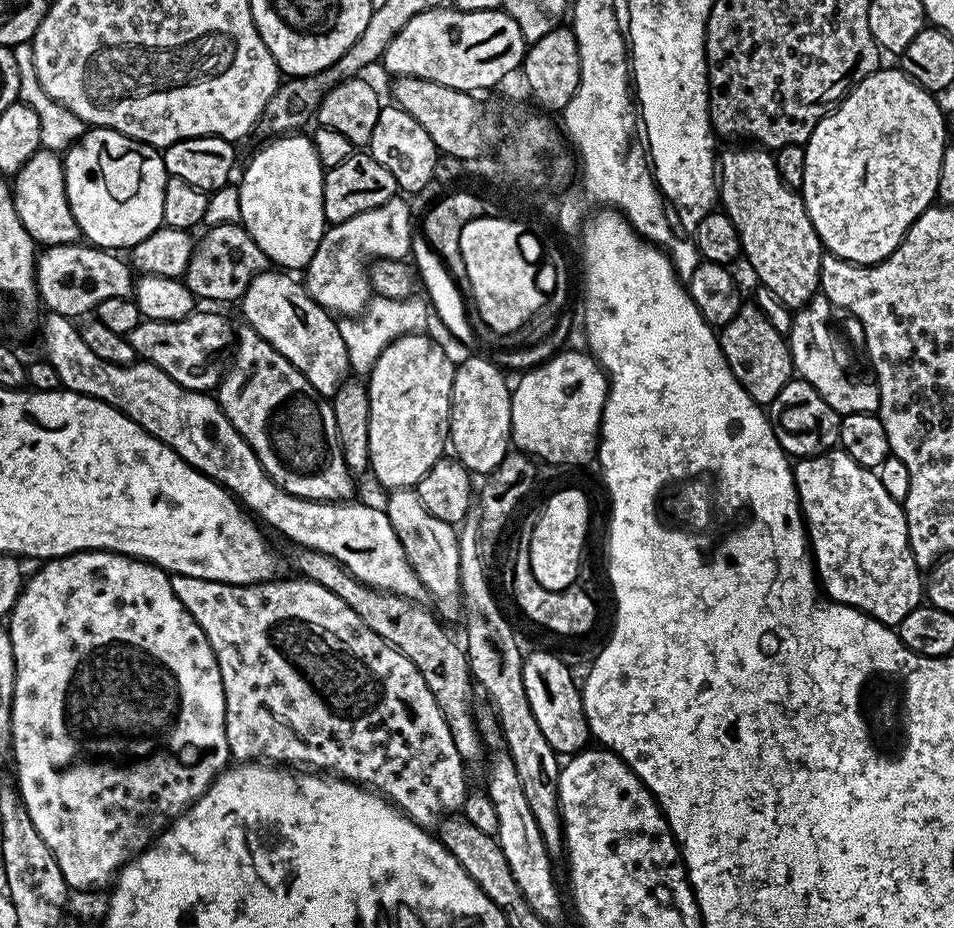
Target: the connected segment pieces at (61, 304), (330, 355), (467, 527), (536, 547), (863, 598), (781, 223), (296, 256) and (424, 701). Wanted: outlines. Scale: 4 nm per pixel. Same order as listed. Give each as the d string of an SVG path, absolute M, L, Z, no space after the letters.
M84 242L47 245L37 255L36 260L36 289L39 301L45 304L48 312L62 314L74 320L77 319L76 316L93 313L98 305L109 298L130 298L135 288L134 272L125 259L123 261L117 256L119 255L113 251L99 249Z
M265 270L255 275L238 301L244 322L290 361L320 396L330 398L349 375L348 355L339 323L318 306L307 288L282 270Z
M469 514L458 528L458 574L460 575L460 595L462 597L462 620L464 618L463 643L468 654L468 669L472 672L473 681L488 695L491 711L500 723L500 733L504 735L506 746L510 750L510 758L514 758L514 770L518 770L518 782L522 782L522 791L526 794L526 802L534 813L534 822L538 822L538 831L542 834L542 842L546 844L548 855L552 858L563 857L564 823L560 821L560 799L558 798L558 778L562 767L561 757L546 742L538 722L534 718L534 710L530 710L530 702L526 702L526 686L522 682L522 666L525 653L520 652L520 644L512 633L506 617L500 613L496 600L492 597L492 588L488 585L486 561L480 556L480 517Z
M560 488L545 502L527 538L530 542L530 570L534 570L534 578L538 578L546 590L566 590L577 583L580 555L584 552L584 539L588 536L588 519L591 516L588 496L580 488Z
M843 450L797 459L792 477L800 499L800 513L804 515L804 527L808 529L816 579L823 595L836 604L856 608L883 624L900 625L910 610L922 604L922 570L914 562L914 554L910 550L903 503L886 494L879 475L873 469L858 466L858 462Z
M740 146L737 152L723 152L718 156L718 204L725 214L730 218L730 222L734 222L734 230L738 230L738 238L740 239L740 250L743 259L748 259L748 264L752 267L752 272L761 280L763 287L776 296L777 299L785 305L785 307L795 310L809 304L812 297L820 292L820 257L822 255L822 245L818 234L814 230L814 226L808 217L808 211L804 205L803 199L780 177L780 171L776 165L775 155L771 151L765 150L759 146Z
M285 134L269 139L245 166L244 173L238 181L242 206L240 224L273 265L284 270L304 270L307 269L310 258L314 258L314 250L318 250L318 242L322 242L326 231L322 206L325 171L326 169L318 162L318 150L314 150L314 142L308 134Z
M172 576L174 594L178 594L178 602L182 602L182 606L191 614L194 622L198 622L198 626L202 626L202 630L210 642L210 650L214 650L214 658L218 662L218 674L222 674L222 690L226 698L226 742L228 743L229 757L236 762L271 762L276 766L299 766L304 770L335 774L345 780L350 780L352 783L374 789L379 795L396 805L405 816L410 817L421 828L437 827L447 815L457 813L464 805L465 798L468 795L464 774L466 761L458 754L458 746L454 746L454 738L450 738L450 726L446 726L446 718L442 718L442 710L438 710L438 702L434 702L434 694L430 694L430 686L426 686L426 678L422 678L422 674L418 674L418 666L414 666L414 662L410 662L410 658L406 658L406 654L402 654L397 648L390 647L385 640L378 638L378 634L374 634L374 630L370 630L366 626L366 622L362 622L362 618L358 618L358 614L354 614L354 610L350 610L350 606L346 606L346 602L342 602L342 598L338 598L338 594L330 594L330 590L326 590L326 586L318 586L313 580L295 579L283 580L283 578L277 578L268 580L264 584L223 584L206 578Z

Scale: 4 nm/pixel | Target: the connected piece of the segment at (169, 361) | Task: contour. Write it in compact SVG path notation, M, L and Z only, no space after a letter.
M195 310L180 321L141 319L140 324L134 326L134 330L128 333L127 338L130 346L134 346L137 357L143 363L158 366L158 370L170 374L170 378L174 378L174 382L178 382L190 390L211 393L219 385L226 371L226 365L229 363L230 353L234 348L234 327L232 328L231 322L220 312Z

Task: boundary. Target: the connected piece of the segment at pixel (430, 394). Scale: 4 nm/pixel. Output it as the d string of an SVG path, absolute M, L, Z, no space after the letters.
M417 334L403 336L386 350L374 362L374 370L366 377L366 387L370 398L370 458L368 466L371 475L376 475L384 490L411 488L438 462L446 452L448 440L448 411L452 405L452 383L456 373L454 360L444 353L440 344L431 340L431 335Z

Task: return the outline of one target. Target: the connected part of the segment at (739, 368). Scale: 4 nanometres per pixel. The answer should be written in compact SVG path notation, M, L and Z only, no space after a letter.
M752 302L741 303L738 314L726 327L719 329L722 354L742 390L754 398L754 402L767 406L778 398L778 390L786 386L788 380L793 379L792 351L788 348L786 336L770 324L770 318Z

